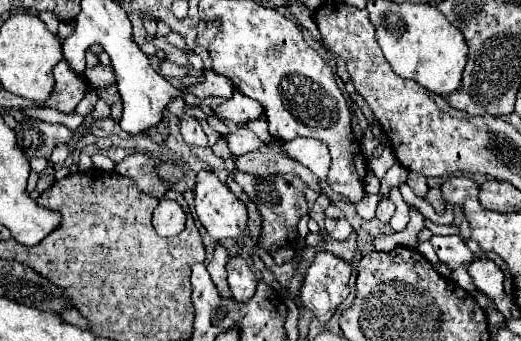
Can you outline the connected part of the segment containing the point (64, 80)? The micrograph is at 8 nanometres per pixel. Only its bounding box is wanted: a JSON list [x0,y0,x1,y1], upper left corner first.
[37,60,87,112]

